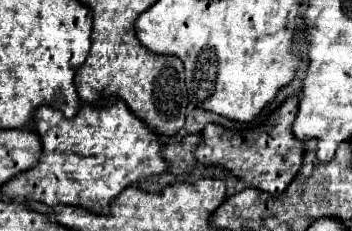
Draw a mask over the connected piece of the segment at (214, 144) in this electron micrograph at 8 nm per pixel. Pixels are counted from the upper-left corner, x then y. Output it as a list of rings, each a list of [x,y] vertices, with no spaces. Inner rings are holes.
[[[292,96],[282,106],[278,106],[268,116],[268,120],[264,120],[256,128],[242,132],[208,124],[202,130],[202,142],[194,152],[196,160],[202,164],[214,164],[226,168],[232,176],[246,182],[248,188],[264,190],[272,196],[282,194],[296,176],[296,172],[300,170],[304,154],[304,144],[292,138],[292,122],[296,118],[296,106],[298,106],[298,96]]]

